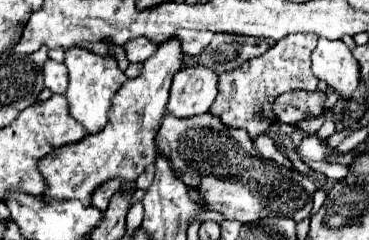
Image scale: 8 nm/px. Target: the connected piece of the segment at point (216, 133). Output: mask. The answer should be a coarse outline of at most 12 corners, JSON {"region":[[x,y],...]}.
{"region":[[210,113],[154,143],[202,209],[252,223],[312,211],[314,179]]}

